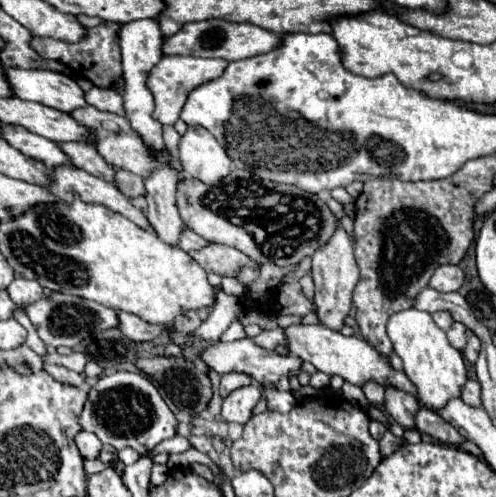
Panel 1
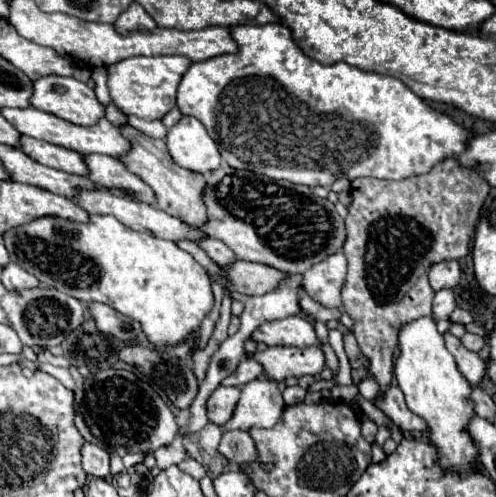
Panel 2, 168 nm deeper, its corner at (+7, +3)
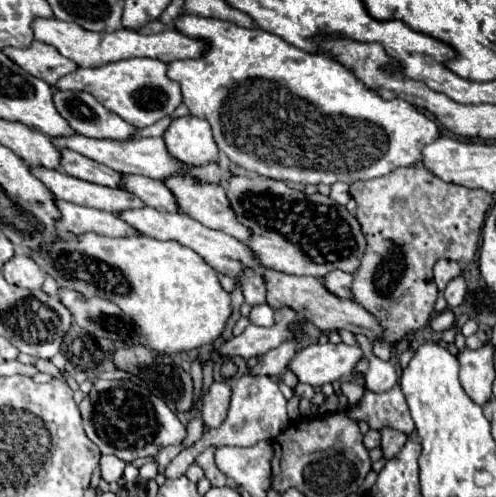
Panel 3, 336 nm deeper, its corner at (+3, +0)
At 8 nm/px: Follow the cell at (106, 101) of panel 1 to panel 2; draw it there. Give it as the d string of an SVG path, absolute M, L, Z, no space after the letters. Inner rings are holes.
M128 117L130 125L136 127L138 131L142 131L144 135L148 137L156 137L156 139L164 139L168 129L162 125L162 121L144 121L144 119L138 119L138 117Z

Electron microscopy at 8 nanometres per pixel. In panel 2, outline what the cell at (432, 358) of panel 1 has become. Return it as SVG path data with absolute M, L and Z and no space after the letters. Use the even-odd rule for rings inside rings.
M426 315L404 325L398 341L400 357L394 363L394 377L406 397L408 409L422 417L428 425L428 439L438 449L440 469L444 473L458 473L462 477L472 471L480 471L478 447L466 431L470 419L476 415L470 399L472 387L456 369L456 361L446 349L444 337L436 331L434 317Z

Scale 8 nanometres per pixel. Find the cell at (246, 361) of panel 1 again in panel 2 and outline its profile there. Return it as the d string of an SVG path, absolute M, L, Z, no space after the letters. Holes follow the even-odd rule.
M268 347L254 353L256 361L264 365L264 371L274 381L284 381L286 377L320 375L326 357L320 347Z

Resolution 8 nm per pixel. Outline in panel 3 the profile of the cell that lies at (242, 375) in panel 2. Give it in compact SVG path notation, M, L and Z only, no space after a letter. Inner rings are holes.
M284 342L282 346L270 350L260 358L260 362L254 368L250 368L252 376L270 376L270 378L280 376L286 370L288 360L294 356L294 350L296 350L294 342Z

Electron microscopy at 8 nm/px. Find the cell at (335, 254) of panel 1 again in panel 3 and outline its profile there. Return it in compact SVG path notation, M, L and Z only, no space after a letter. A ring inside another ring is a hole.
M332 270L332 272L328 272L328 276L324 276L322 280L324 280L324 286L328 288L328 292L332 292L334 296L352 298L352 292L350 292L352 274L342 272L342 270Z

